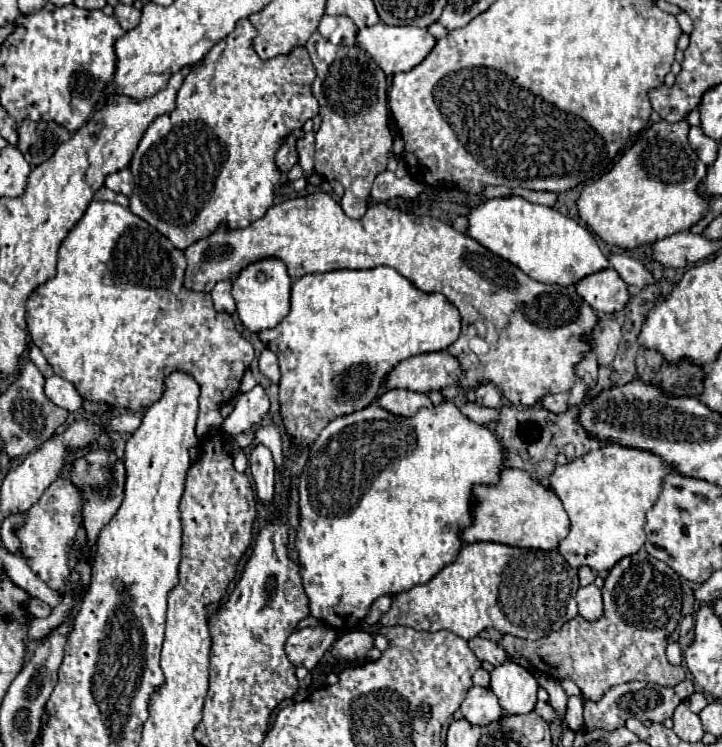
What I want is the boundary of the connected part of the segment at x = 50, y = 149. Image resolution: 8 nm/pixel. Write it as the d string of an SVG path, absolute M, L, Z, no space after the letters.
M25 120L19 128L19 150L21 154L25 156L27 162L31 162L31 168L43 164L45 160L49 160L57 146L65 140L69 140L71 134L55 124L55 122L31 122L31 120Z

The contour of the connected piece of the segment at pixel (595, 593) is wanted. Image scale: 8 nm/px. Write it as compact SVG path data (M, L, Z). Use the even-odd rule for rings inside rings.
M595 584L581 586L577 590L577 604L579 614L585 620L597 620L603 614L603 602L601 602L601 590Z

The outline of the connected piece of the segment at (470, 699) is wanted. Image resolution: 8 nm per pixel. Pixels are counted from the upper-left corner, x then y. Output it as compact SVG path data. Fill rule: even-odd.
M473 686L467 692L465 702L461 704L461 712L465 720L477 726L487 726L489 722L495 722L503 716L497 696L489 688L481 688L481 686Z

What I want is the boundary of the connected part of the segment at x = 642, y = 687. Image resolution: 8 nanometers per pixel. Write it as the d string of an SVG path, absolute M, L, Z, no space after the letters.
M627 682L627 684L619 684L613 686L605 692L605 696L597 702L593 700L583 700L583 708L585 708L585 730L595 730L595 728L605 728L605 730L615 730L619 726L625 726L625 720L629 716L635 716L639 720L651 720L651 722L663 722L667 718L673 716L675 708L681 704L683 700L675 694L673 688L665 688L653 682Z

